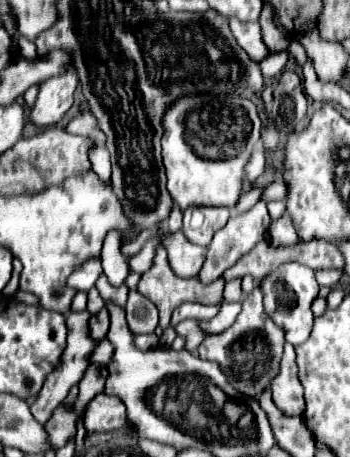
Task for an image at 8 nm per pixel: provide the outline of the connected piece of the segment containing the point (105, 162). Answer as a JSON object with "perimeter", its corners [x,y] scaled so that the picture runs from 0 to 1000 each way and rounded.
{"perimeter":[[[257,319],[251,328],[251,350],[263,359],[263,372],[291,389],[291,394],[314,394],[314,337],[303,324],[280,324],[280,319]]]}

